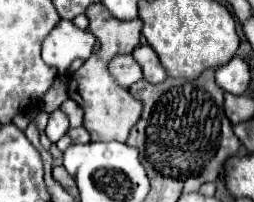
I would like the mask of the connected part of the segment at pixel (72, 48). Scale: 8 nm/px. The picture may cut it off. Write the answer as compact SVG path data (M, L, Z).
M60 19L42 45L42 59L62 75L74 59L86 61L92 55L94 35L78 29L72 21Z

